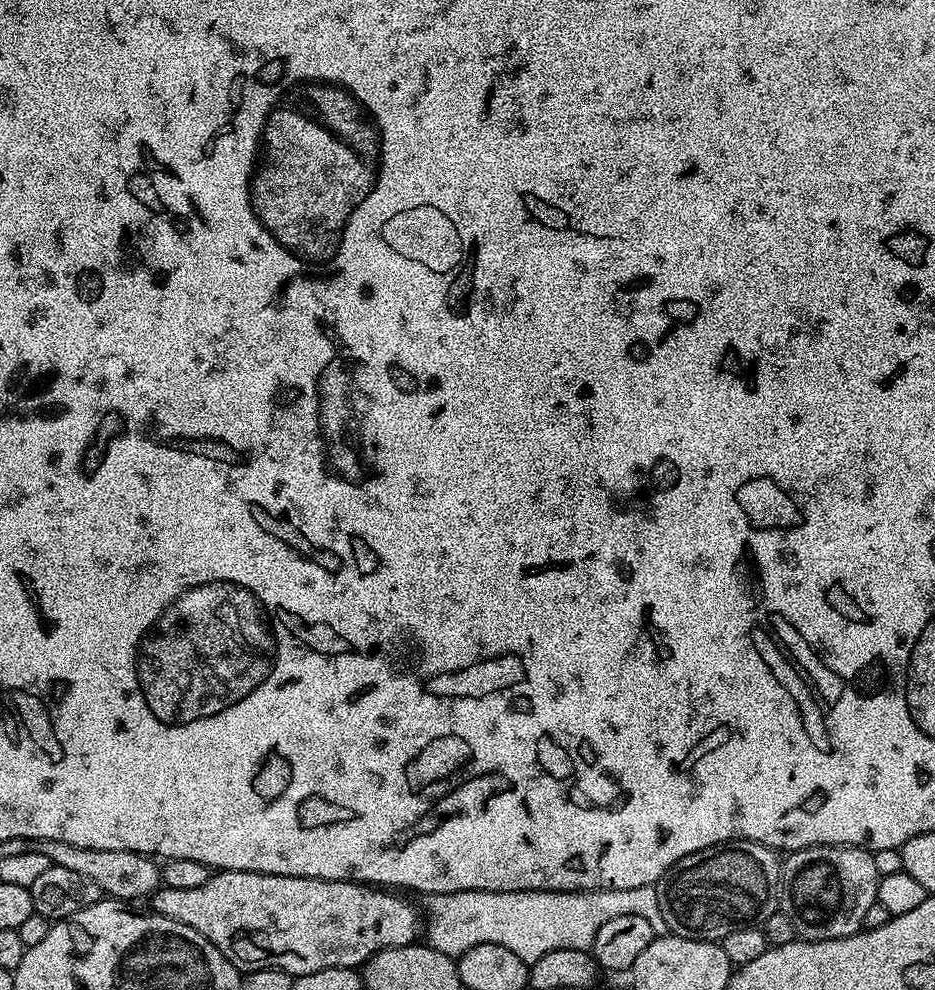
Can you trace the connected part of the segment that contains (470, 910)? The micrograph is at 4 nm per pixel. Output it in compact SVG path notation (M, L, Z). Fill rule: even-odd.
M650 884L630 890L597 888L594 892L438 892L431 900L432 917L426 920L426 943L453 958L474 950L474 946L501 944L531 966L552 949L589 949L594 938L598 938L598 930L610 918L626 914L646 918L653 933L658 934L658 894Z

